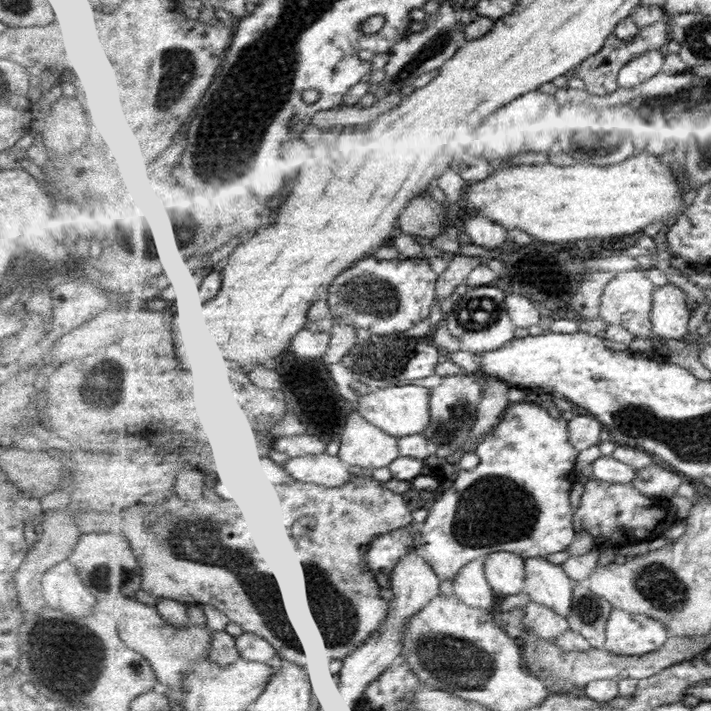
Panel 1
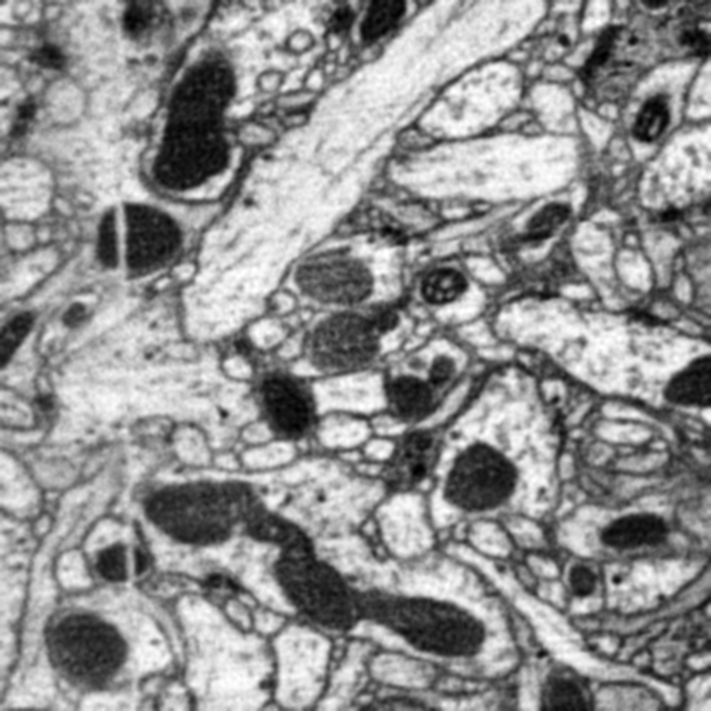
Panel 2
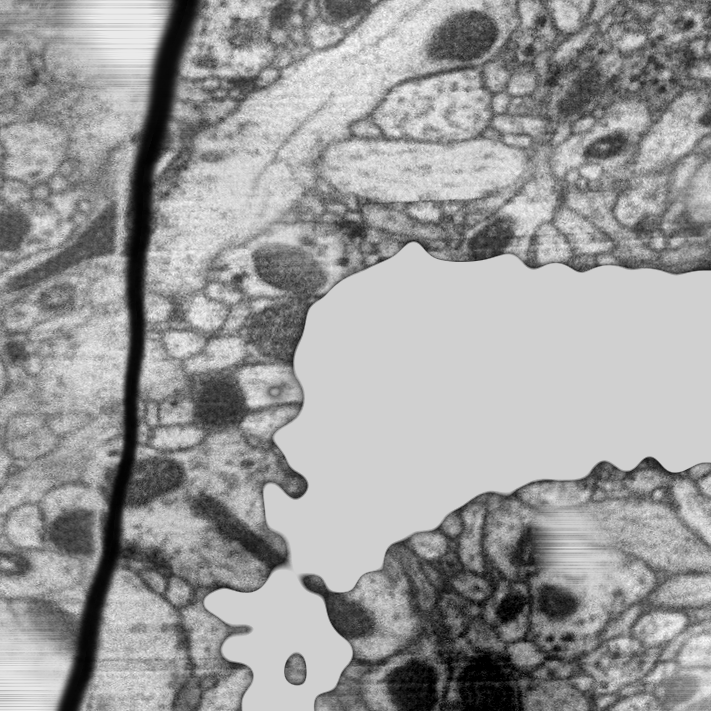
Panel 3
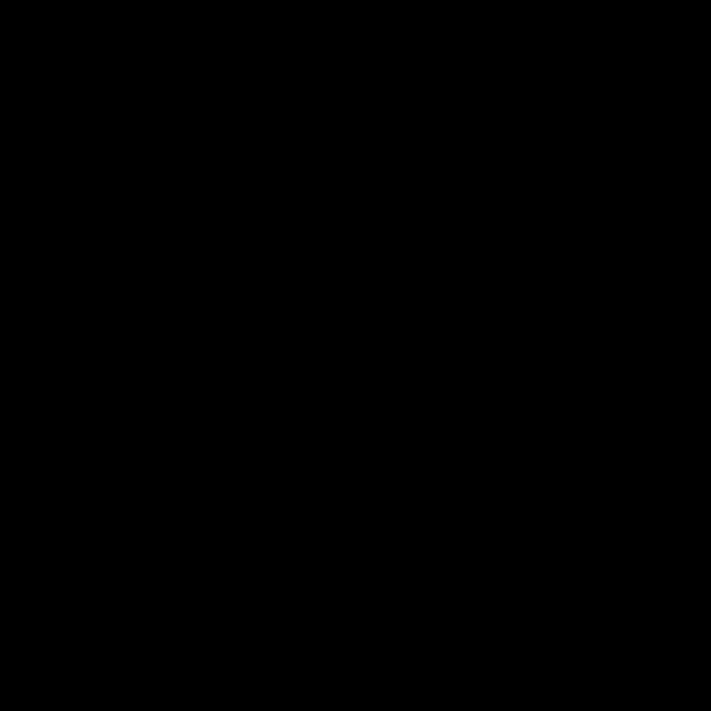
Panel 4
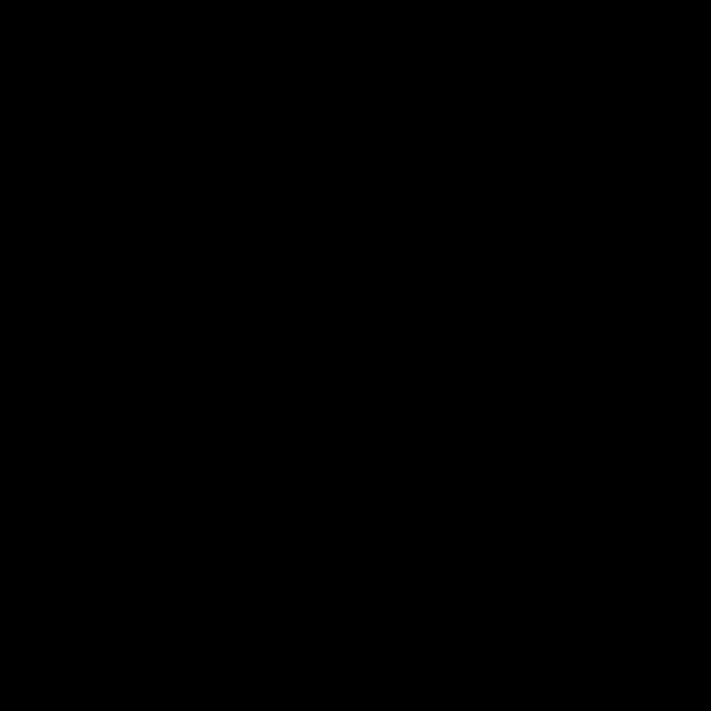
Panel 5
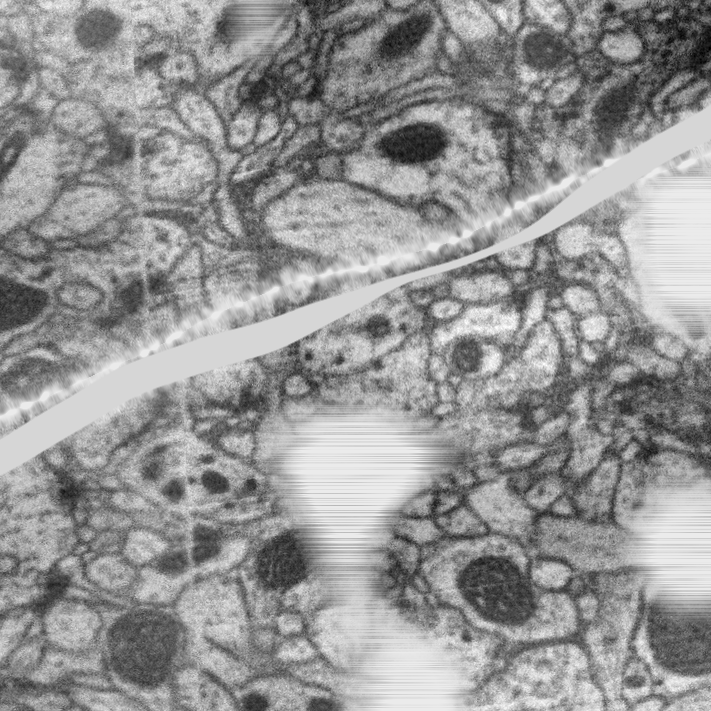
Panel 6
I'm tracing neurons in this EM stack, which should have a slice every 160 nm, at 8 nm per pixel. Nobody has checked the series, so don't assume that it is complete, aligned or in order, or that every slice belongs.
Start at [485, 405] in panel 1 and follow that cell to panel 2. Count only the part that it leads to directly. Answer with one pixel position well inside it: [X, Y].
[458, 400]

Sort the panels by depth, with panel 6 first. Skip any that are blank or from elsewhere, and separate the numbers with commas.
6, 3, 2, 1

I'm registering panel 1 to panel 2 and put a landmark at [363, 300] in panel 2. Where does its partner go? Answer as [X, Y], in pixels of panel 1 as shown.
[392, 323]

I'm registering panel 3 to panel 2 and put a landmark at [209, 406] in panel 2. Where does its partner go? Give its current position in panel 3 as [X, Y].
[148, 383]

